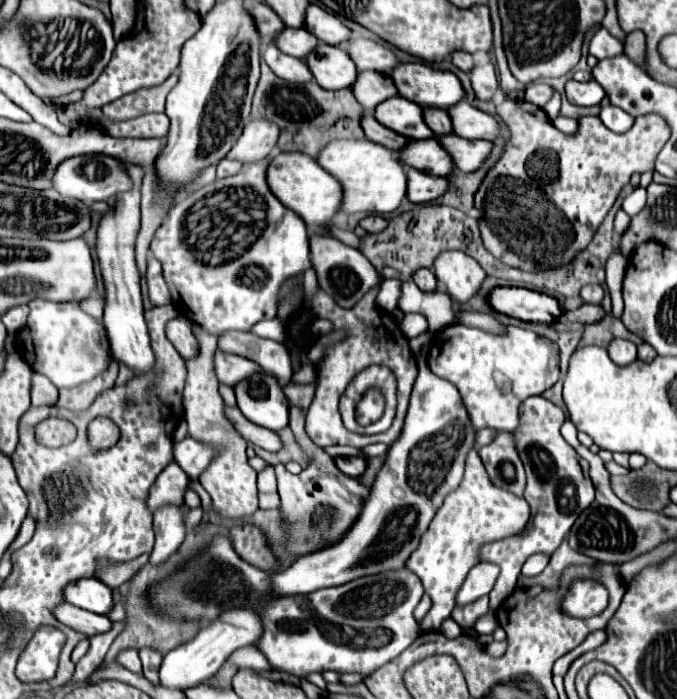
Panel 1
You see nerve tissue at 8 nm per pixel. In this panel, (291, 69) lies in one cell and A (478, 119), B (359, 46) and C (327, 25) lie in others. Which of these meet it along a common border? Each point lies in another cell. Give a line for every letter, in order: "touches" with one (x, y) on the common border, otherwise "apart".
A: apart
B: apart
C: apart

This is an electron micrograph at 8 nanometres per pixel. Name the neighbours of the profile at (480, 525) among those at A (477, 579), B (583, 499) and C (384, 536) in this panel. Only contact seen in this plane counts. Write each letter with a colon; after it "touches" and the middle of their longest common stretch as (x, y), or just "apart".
A: touches (464, 580)
B: touches (513, 533)
C: touches (440, 506)

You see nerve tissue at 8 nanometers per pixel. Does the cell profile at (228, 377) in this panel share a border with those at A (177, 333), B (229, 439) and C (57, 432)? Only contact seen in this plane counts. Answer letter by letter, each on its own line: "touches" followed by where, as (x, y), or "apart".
A: apart
B: touches (213, 367)
C: apart

